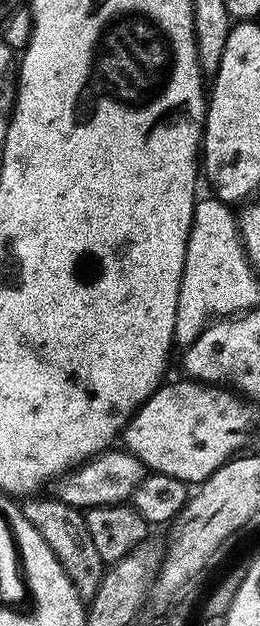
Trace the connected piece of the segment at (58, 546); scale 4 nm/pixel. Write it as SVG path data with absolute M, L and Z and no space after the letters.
M27 497L22 500L21 506L25 517L41 533L41 537L50 543L57 561L65 569L69 581L77 589L80 599L91 600L97 593L97 589L103 580L105 564L101 553L97 553L97 545L93 545L93 537L89 537L89 527L87 525L86 514L80 508L73 505L65 505L65 501L48 497L47 500L40 497Z

